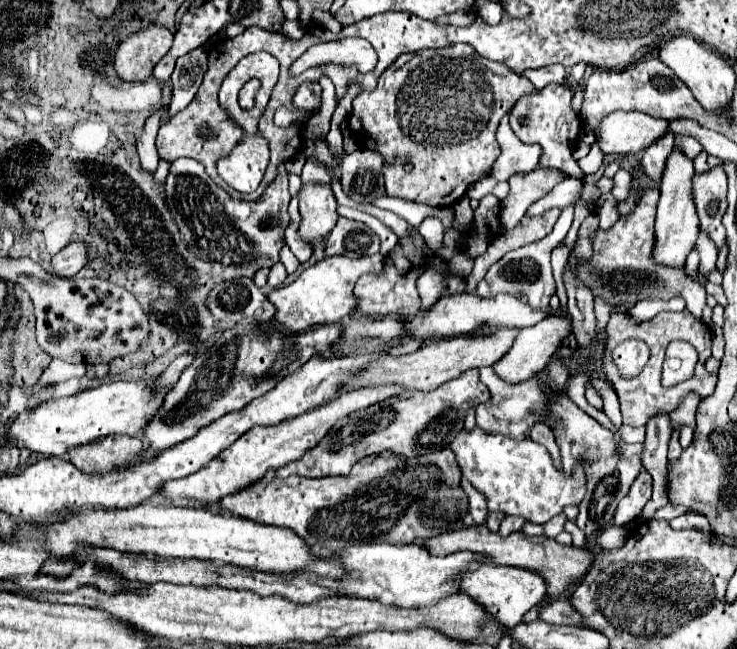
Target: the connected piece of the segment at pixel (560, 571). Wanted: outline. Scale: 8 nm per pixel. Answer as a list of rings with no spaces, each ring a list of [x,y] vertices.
[[[474,525],[474,527],[452,531],[452,533],[442,533],[438,537],[426,539],[422,543],[434,555],[448,555],[454,551],[472,551],[472,553],[484,553],[484,555],[492,557],[492,561],[496,565],[512,565],[512,567],[524,567],[524,569],[538,571],[538,573],[542,573],[542,577],[548,583],[550,597],[552,595],[560,597],[560,595],[570,593],[570,589],[576,587],[586,577],[586,573],[590,571],[590,567],[594,563],[594,553],[590,553],[588,549],[580,549],[574,545],[560,545],[546,535],[530,537],[522,531],[510,533],[508,537],[500,537],[498,533],[488,531],[486,525]]]

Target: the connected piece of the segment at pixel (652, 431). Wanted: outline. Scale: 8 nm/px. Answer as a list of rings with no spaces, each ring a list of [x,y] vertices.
[[[658,413],[654,417],[650,417],[650,421],[646,423],[646,447],[642,453],[642,465],[644,469],[648,469],[648,473],[654,479],[654,493],[652,499],[648,501],[648,505],[642,509],[640,519],[652,519],[656,513],[656,507],[664,507],[668,505],[666,501],[666,451],[668,451],[668,439],[672,433],[672,425],[670,425],[670,415],[668,413]]]

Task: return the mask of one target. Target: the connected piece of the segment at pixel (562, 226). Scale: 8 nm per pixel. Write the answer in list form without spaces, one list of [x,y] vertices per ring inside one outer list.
[[[564,207],[562,209],[562,217],[554,225],[550,237],[544,237],[542,241],[530,243],[530,245],[524,245],[520,249],[514,249],[514,251],[506,253],[500,261],[496,261],[488,269],[486,277],[478,283],[476,293],[484,298],[494,297],[496,293],[510,293],[510,295],[516,295],[516,297],[524,299],[526,303],[530,303],[536,309],[546,309],[552,293],[556,291],[556,283],[554,283],[554,275],[552,275],[552,265],[550,265],[550,253],[566,237],[566,233],[570,231],[573,218],[574,207]]]

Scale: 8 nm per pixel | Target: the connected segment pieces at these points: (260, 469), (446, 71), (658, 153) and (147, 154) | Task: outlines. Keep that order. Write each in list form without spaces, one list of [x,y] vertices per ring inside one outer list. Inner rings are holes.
[[[378,385],[378,387],[366,387],[366,389],[350,389],[342,391],[336,399],[328,401],[326,405],[320,405],[312,411],[306,411],[294,419],[280,421],[278,425],[270,427],[254,427],[246,431],[238,441],[234,441],[228,449],[224,449],[218,457],[214,457],[206,467],[198,469],[198,473],[192,473],[190,477],[168,481],[160,495],[164,501],[170,501],[174,505],[182,505],[186,501],[194,503],[214,503],[240,487],[248,487],[250,483],[264,477],[266,469],[278,469],[282,465],[288,465],[290,461],[298,461],[306,449],[312,449],[322,441],[322,437],[338,423],[342,417],[348,417],[354,411],[366,409],[374,403],[380,403],[384,399],[390,399],[394,395],[400,395],[404,389],[398,389],[398,385]]]
[[[458,43],[458,45],[450,45],[450,47],[444,47],[444,49],[426,49],[426,51],[418,51],[418,53],[412,53],[412,55],[400,55],[378,79],[378,87],[372,91],[372,93],[360,93],[354,101],[352,101],[352,113],[348,117],[348,125],[350,125],[350,131],[354,135],[354,139],[366,147],[366,149],[376,149],[382,157],[384,157],[384,179],[386,179],[386,193],[390,197],[400,197],[400,199],[406,199],[406,201],[412,201],[412,203],[426,203],[430,207],[450,207],[452,203],[456,203],[460,197],[464,197],[466,189],[488,177],[490,171],[492,171],[492,165],[494,161],[500,157],[500,145],[496,141],[496,129],[500,125],[500,119],[510,113],[510,109],[514,107],[514,101],[518,101],[518,97],[526,95],[526,93],[534,93],[534,85],[530,85],[530,81],[526,77],[522,77],[520,73],[514,73],[510,71],[506,65],[502,63],[494,63],[494,61],[488,61],[484,57],[478,57],[478,53],[466,45],[466,43]],[[404,165],[414,165],[412,171],[406,171]]]
[[[668,133],[644,151],[642,167],[654,183],[658,183],[662,179],[662,173],[666,169],[666,157],[670,157],[670,153],[672,153],[672,139],[674,139],[674,133]]]
[[[144,127],[144,135],[136,141],[136,149],[138,149],[138,155],[140,155],[140,163],[142,163],[142,169],[148,171],[148,173],[154,173],[156,171],[156,147],[150,139],[154,139],[158,129],[148,129]]]

